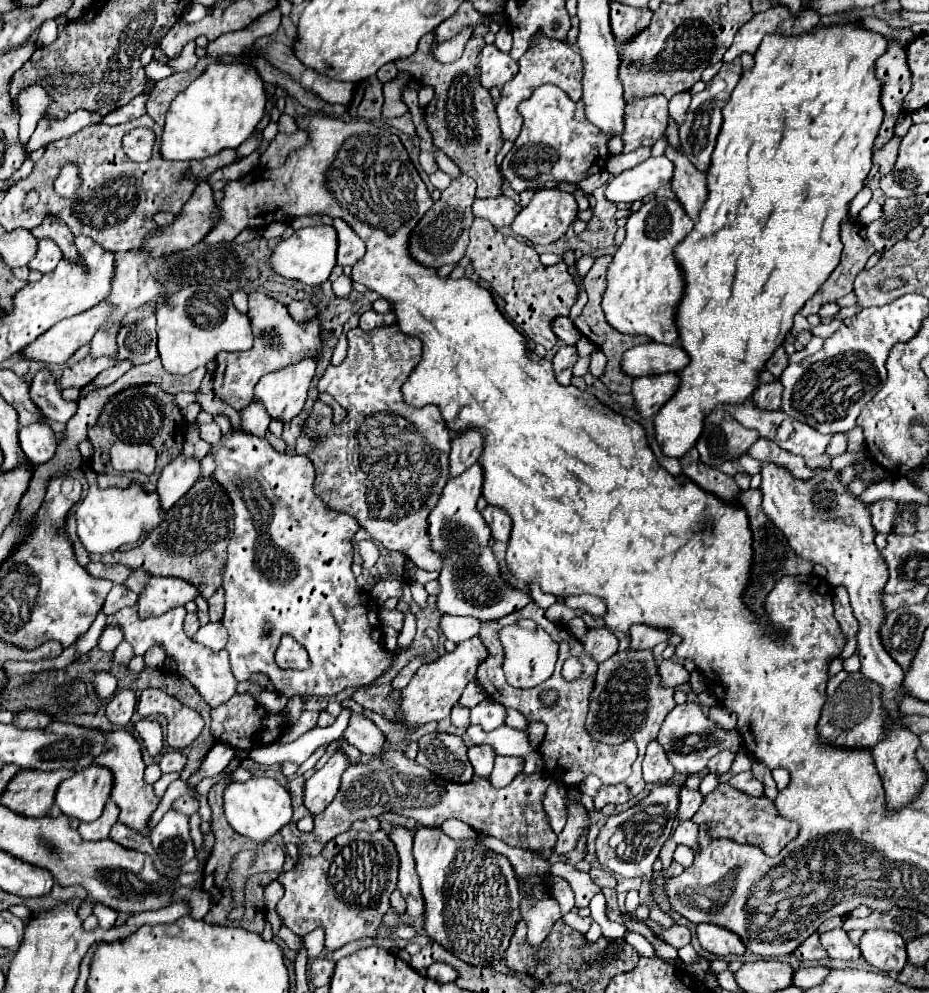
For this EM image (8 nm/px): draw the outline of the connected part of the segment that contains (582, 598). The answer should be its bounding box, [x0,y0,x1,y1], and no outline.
[564,594,606,618]

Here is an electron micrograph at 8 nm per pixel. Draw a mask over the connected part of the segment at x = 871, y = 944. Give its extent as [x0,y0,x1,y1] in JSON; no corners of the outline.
[860,930,908,974]

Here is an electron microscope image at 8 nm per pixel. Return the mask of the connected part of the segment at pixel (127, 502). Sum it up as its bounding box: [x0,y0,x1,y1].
[76,473,164,554]

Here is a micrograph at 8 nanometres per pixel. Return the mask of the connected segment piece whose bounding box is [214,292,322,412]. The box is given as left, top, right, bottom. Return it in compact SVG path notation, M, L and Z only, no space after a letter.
M252 292L248 296L248 318L252 322L252 334L254 334L254 346L246 352L218 352L216 356L216 372L214 372L214 394L220 396L226 404L230 404L234 410L242 412L244 408L248 408L248 404L252 402L252 392L254 392L254 386L256 382L264 376L264 374L270 374L270 372L276 372L280 368L286 368L286 366L292 366L304 358L316 358L320 356L322 352L322 340L320 340L320 320L318 316L314 316L312 320L308 322L296 322L290 314L288 314L288 308L280 302L276 302L274 298L270 296L264 296L260 292Z

